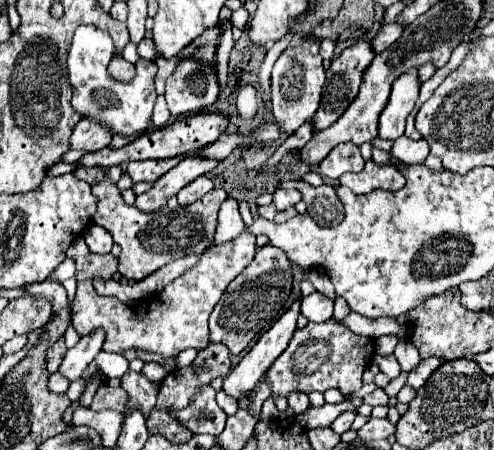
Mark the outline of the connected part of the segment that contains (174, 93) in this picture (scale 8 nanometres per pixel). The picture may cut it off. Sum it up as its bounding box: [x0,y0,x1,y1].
[165,55,219,117]

